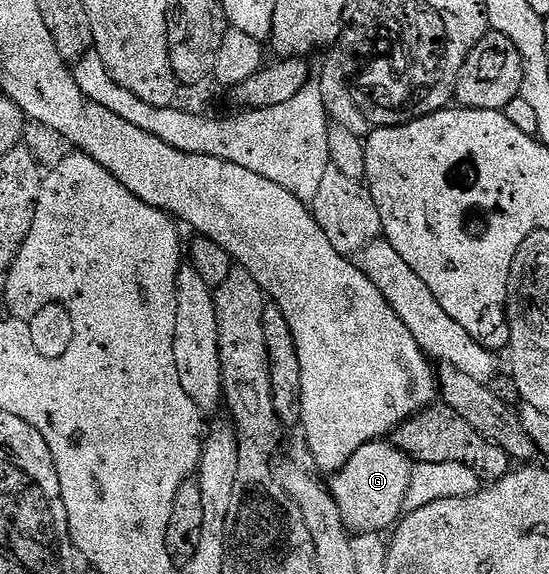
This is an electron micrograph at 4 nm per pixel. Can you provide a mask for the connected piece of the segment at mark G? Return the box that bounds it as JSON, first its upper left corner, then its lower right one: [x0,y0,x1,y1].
[331,441,414,535]

